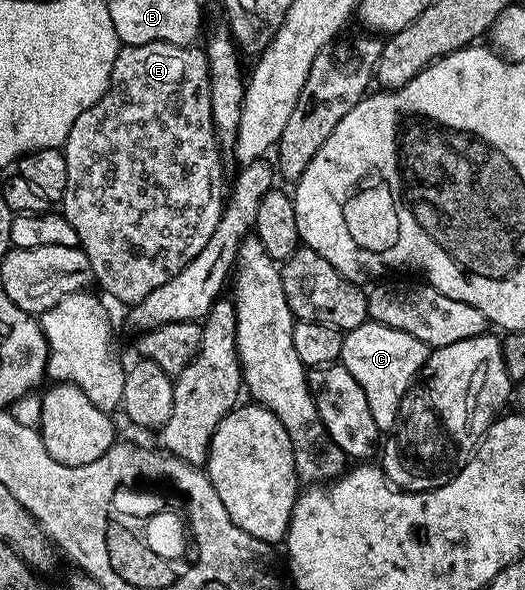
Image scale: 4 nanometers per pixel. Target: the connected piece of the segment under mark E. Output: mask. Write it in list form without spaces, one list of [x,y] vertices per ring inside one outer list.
[[[149,42],[148,44],[140,44],[139,46],[122,46],[116,56],[116,64],[112,68],[112,76],[110,77],[110,86],[104,92],[104,96],[100,96],[100,100],[96,100],[96,104],[92,104],[92,108],[88,108],[88,112],[80,112],[80,116],[76,116],[76,124],[72,124],[72,128],[68,132],[64,143],[64,153],[66,163],[68,164],[68,188],[64,188],[64,196],[60,203],[60,212],[68,220],[68,224],[72,224],[72,228],[76,228],[76,236],[78,237],[78,246],[88,256],[88,264],[90,265],[90,273],[95,283],[99,282],[112,297],[118,302],[126,302],[125,304],[133,304],[144,300],[144,296],[148,296],[148,292],[152,292],[155,288],[160,288],[160,284],[168,284],[168,280],[172,280],[172,276],[176,276],[183,270],[188,263],[196,260],[196,256],[200,256],[200,252],[204,248],[204,244],[208,244],[208,240],[212,240],[212,232],[216,232],[216,224],[220,224],[220,216],[224,207],[224,190],[222,192],[222,154],[218,144],[218,133],[214,131],[214,121],[212,120],[212,100],[210,99],[210,73],[208,72],[208,64],[206,63],[206,51],[197,45],[177,46],[176,44],[168,44],[167,42]]]

